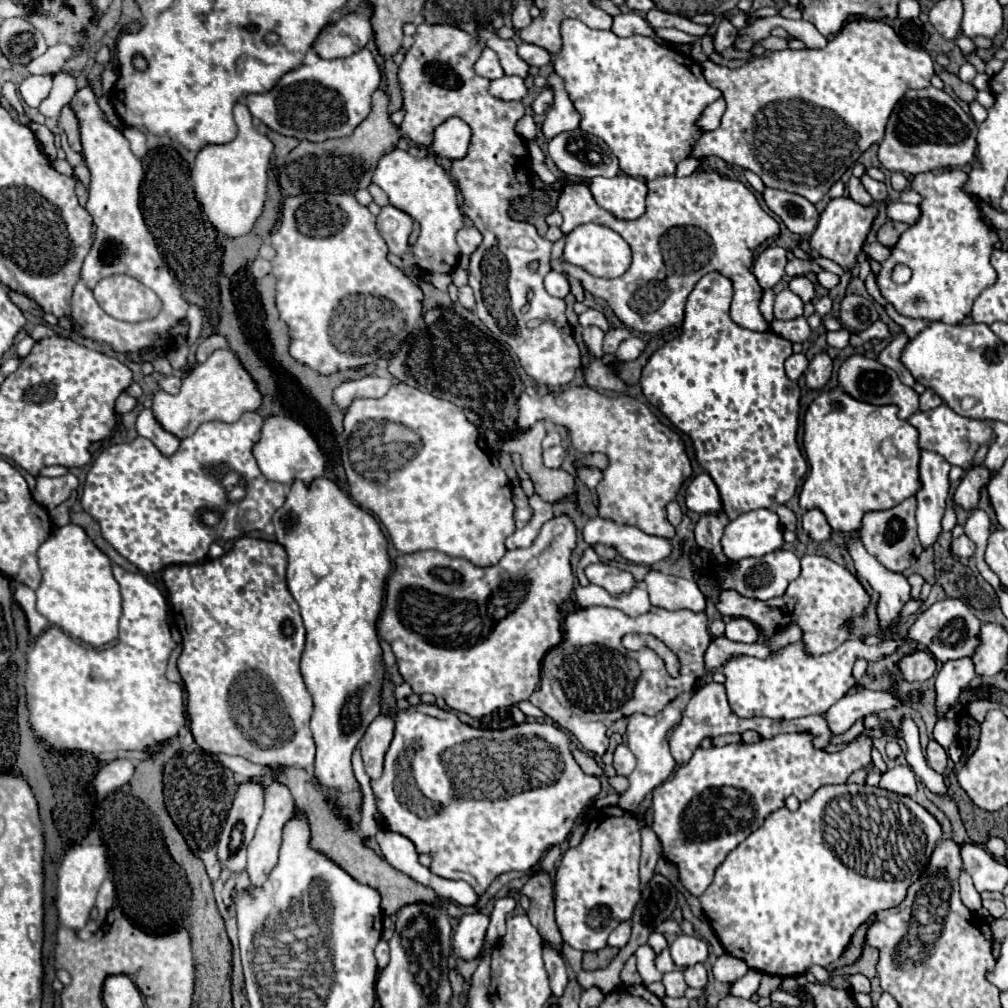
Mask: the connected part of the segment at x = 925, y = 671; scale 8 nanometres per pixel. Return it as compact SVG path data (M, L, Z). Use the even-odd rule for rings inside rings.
M913 652L899 662L899 668L909 682L923 682L935 674L935 660L927 652Z

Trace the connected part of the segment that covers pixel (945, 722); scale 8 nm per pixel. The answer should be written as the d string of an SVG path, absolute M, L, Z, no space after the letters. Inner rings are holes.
M941 718L941 720L937 720L933 736L935 736L935 740L943 748L949 748L949 744L957 738L957 722L953 718Z

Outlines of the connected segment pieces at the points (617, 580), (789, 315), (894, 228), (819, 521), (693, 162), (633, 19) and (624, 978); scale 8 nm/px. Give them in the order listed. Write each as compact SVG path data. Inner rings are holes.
M597 562L597 564L589 564L585 568L585 576L589 578L591 584L597 584L601 588L605 588L609 594L625 594L635 586L635 580L629 572L619 570L615 566Z
M785 289L775 296L773 312L777 320L793 320L803 314L803 301L789 289Z
M885 222L879 230L877 230L877 240L879 244L887 246L887 248L893 248L895 242L899 240L899 236L907 230L909 226L903 224L903 222Z
M809 510L803 514L803 530L813 542L827 542L831 538L831 528L821 510Z
M685 158L685 160L681 160L681 162L677 164L675 176L691 176L691 174L697 170L699 164L701 164L701 160L697 160L697 158Z
M627 12L627 14L619 14L613 18L613 26L611 32L617 36L633 36L633 34L643 34L643 36L651 36L655 38L653 30L649 28L649 24L635 12Z
M633 956L625 962L625 966L623 966L623 970L621 970L621 982L627 984L627 986L631 986L631 984L641 984L641 982L643 982L641 976L639 976L639 972L637 972L637 968L635 968L635 958L633 958Z

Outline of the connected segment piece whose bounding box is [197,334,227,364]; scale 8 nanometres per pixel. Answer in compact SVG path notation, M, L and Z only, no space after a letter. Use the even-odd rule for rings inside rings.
M213 334L213 336L205 338L205 340L199 344L199 350L197 350L197 362L199 362L199 364L201 364L201 362L205 362L205 360L207 360L207 356L209 356L211 352L219 350L219 348L227 348L227 340L225 340L223 336Z

